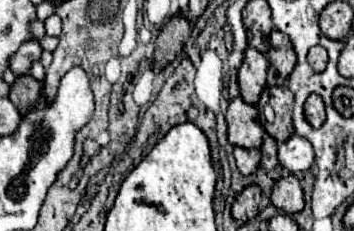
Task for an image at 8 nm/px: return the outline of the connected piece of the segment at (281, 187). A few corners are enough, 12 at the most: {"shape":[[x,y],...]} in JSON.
{"shape":[[295,175],[279,177],[271,205],[293,215],[303,209]]}

